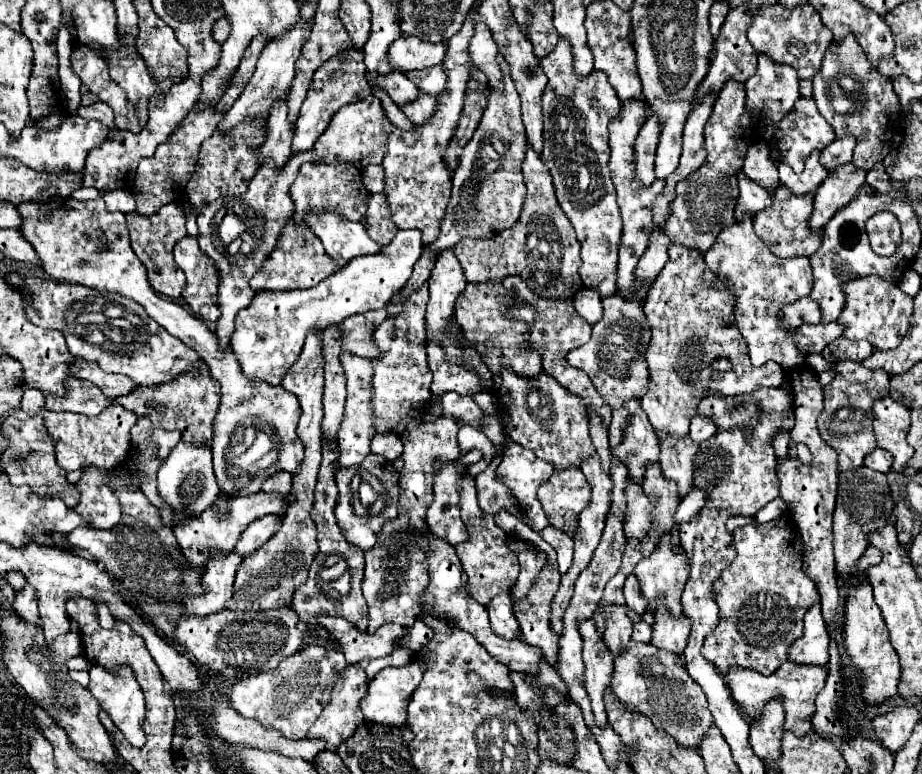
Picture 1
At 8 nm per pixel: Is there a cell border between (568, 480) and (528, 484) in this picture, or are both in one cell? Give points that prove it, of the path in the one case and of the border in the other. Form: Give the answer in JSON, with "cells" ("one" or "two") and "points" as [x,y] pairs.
{"cells":"two","points":[[551,526],[550,520],[538,499],[537,492],[544,483],[548,482],[548,479],[552,478],[555,472]]}

